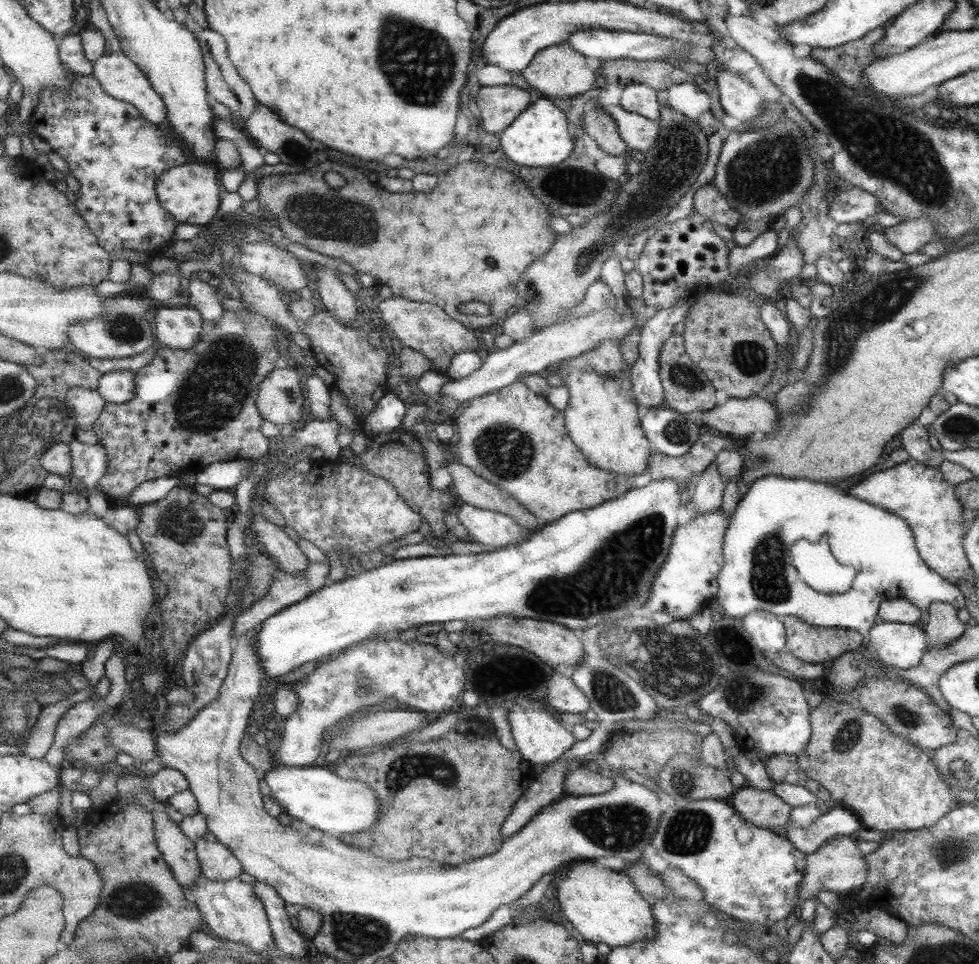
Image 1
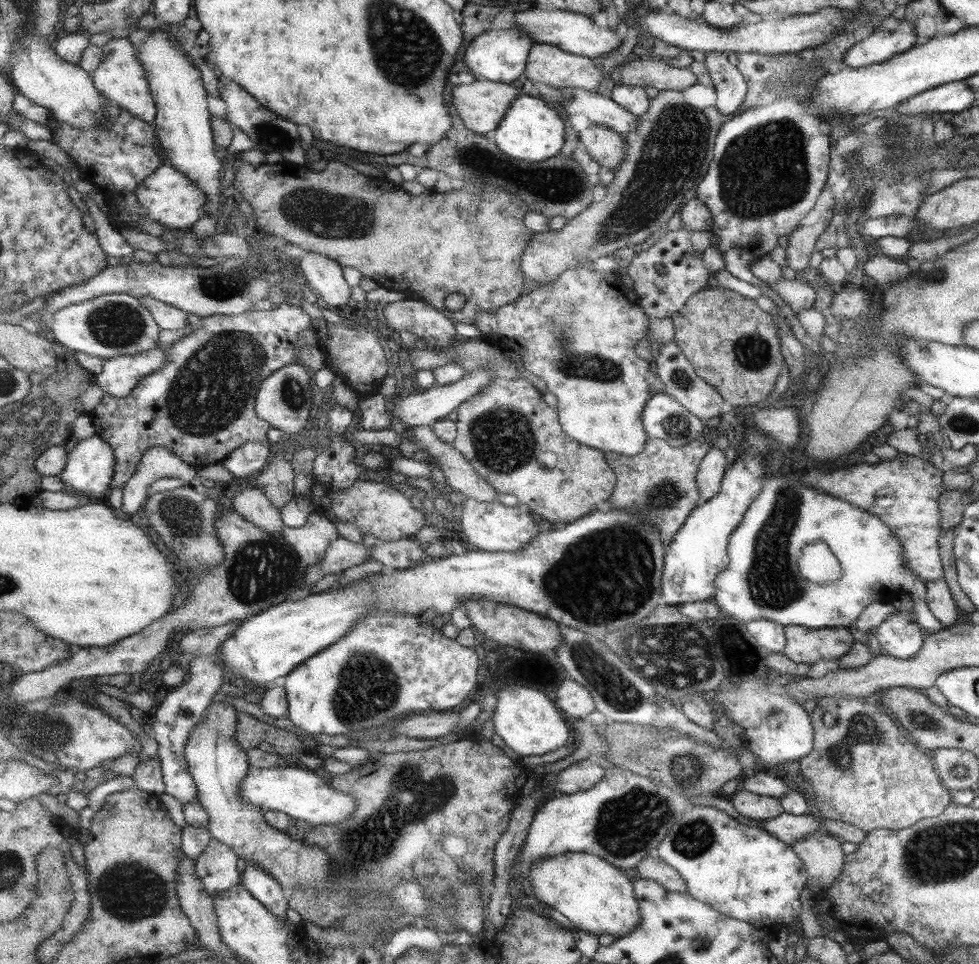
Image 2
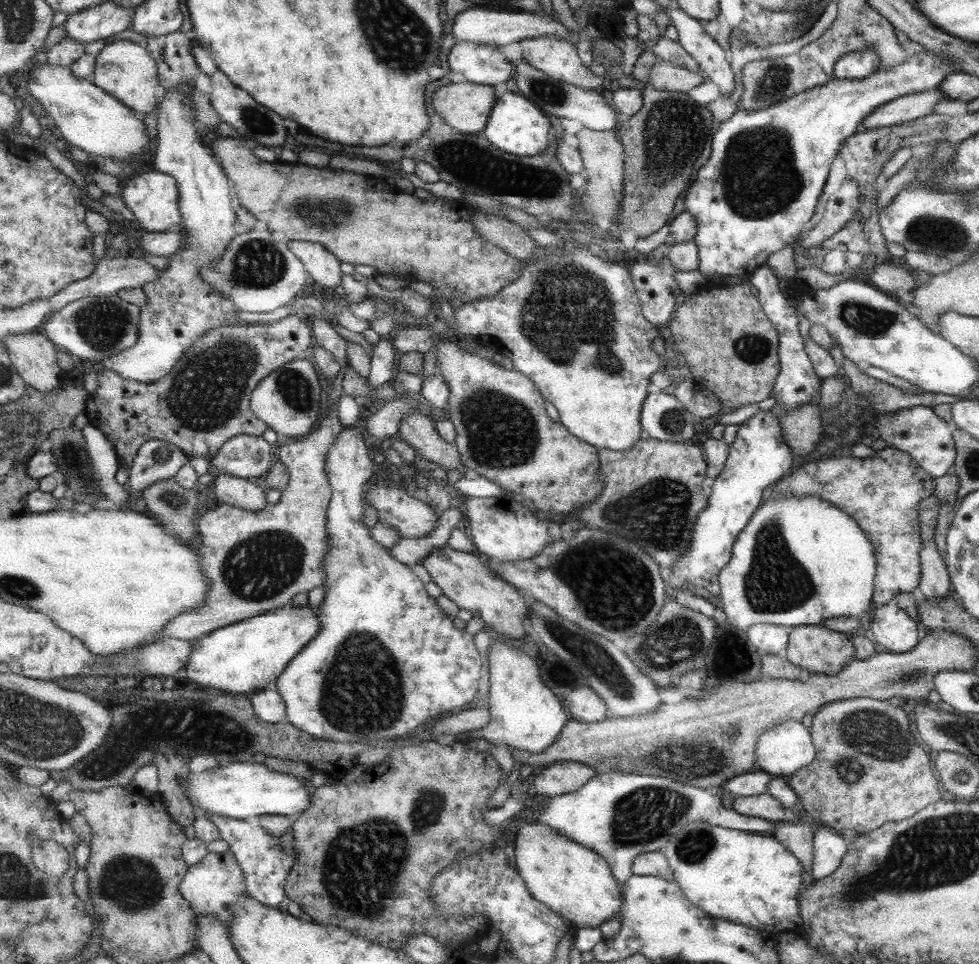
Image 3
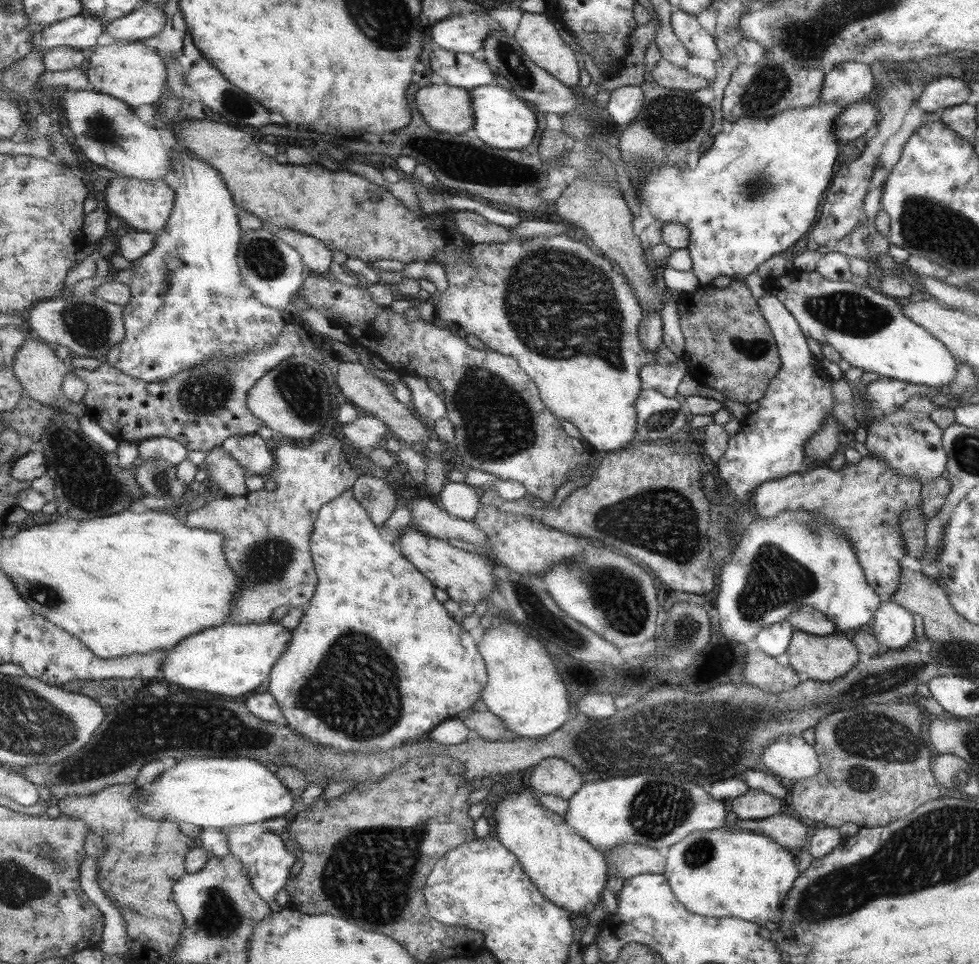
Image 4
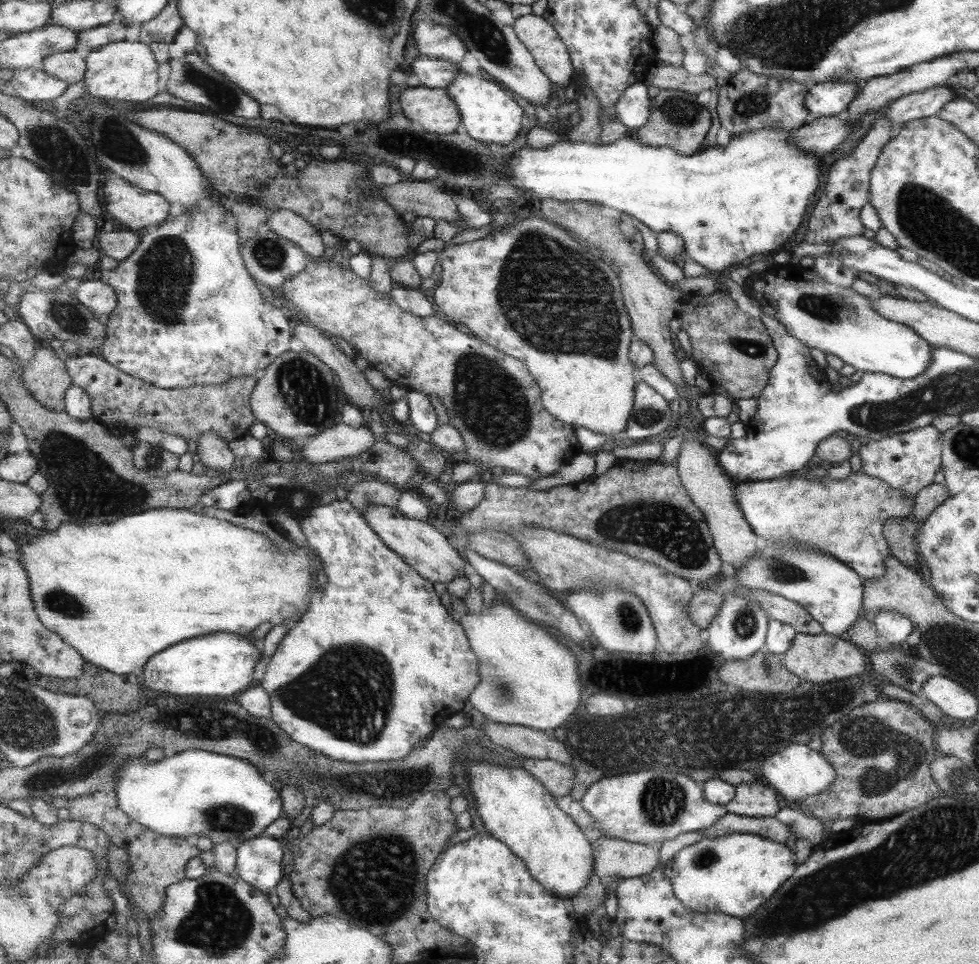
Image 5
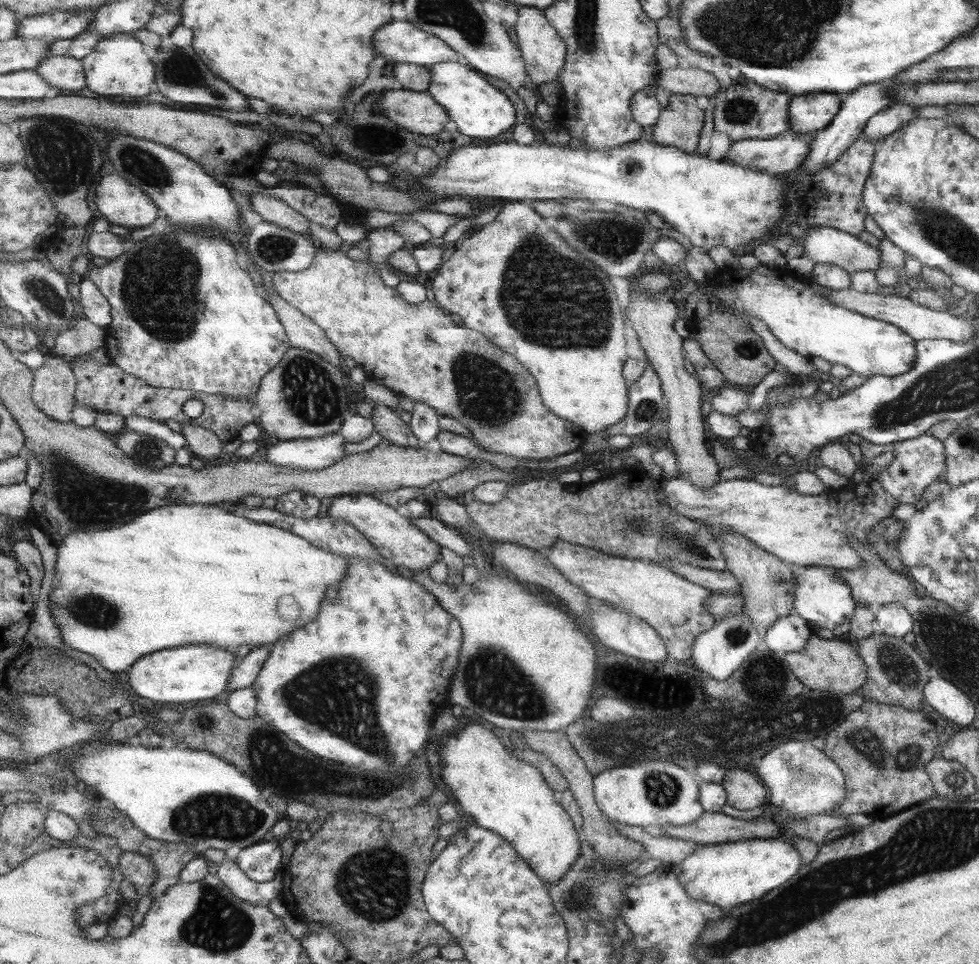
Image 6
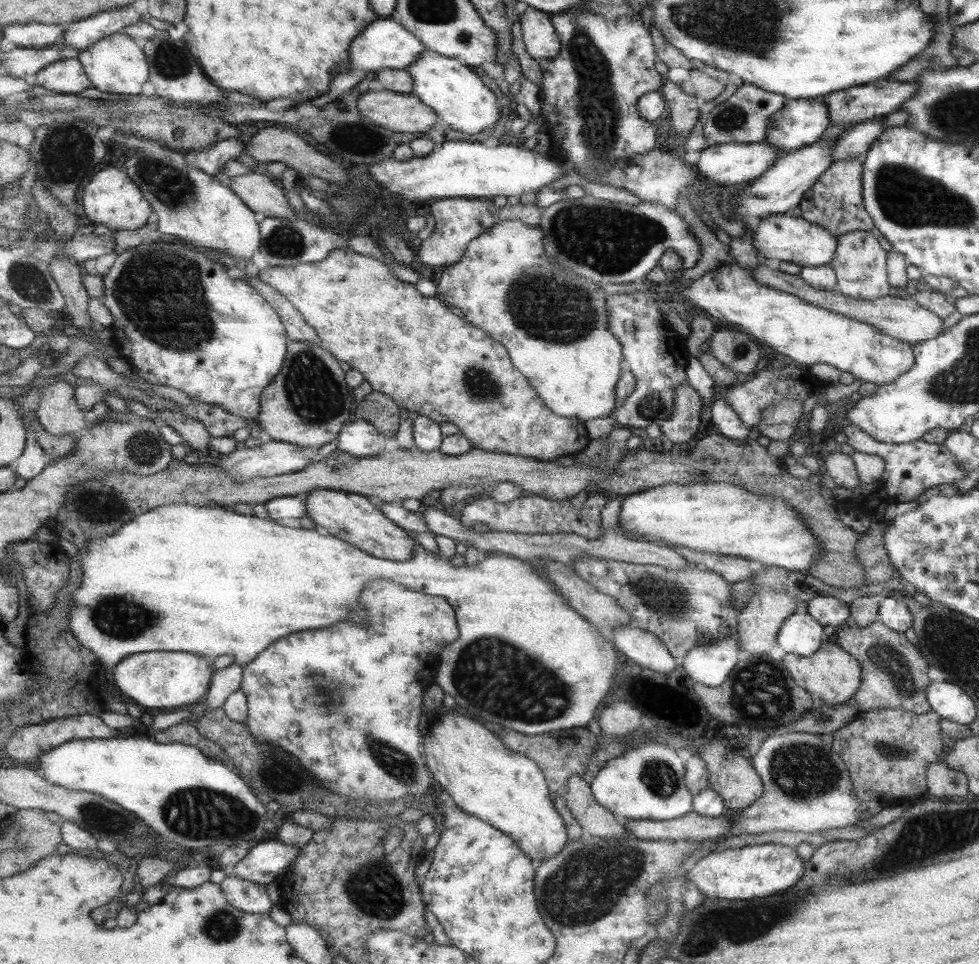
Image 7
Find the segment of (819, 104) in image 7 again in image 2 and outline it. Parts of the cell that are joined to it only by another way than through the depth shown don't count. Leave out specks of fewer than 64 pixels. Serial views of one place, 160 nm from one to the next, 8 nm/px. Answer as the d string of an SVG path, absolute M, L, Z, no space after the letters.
M898 21L893 28L877 27L866 39L857 41L844 52L842 62L849 68L879 64L905 52L915 42L913 25L907 21Z

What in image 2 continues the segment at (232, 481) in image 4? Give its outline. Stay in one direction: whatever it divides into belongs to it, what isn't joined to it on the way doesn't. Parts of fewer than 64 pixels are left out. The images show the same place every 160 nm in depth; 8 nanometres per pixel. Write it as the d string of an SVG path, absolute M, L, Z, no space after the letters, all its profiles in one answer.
M261 488L245 489L239 495L234 496L231 501L235 512L242 514L259 528L274 533L280 533L284 529L281 511Z

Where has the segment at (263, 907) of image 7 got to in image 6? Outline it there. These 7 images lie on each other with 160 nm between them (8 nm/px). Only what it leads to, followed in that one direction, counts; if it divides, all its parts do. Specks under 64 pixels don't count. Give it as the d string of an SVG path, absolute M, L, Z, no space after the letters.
M227 854L225 856L218 867L217 875L237 898L249 904L269 906L273 900L281 897L281 892L284 889L282 873L268 883L252 881L239 868L235 855Z

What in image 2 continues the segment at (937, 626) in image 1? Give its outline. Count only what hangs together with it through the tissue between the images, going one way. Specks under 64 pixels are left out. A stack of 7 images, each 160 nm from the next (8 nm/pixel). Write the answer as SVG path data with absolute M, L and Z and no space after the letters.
M943 577L924 582L927 586L925 596L927 598L928 609L939 620L943 628L950 627L960 621L960 614L956 604L953 602L950 590Z

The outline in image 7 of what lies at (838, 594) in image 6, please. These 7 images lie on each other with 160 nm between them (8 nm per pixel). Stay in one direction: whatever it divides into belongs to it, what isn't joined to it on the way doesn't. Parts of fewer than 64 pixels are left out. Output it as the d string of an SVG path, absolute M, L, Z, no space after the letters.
M819 596L806 602L806 613L821 626L829 625L835 629L844 626L849 616L849 606L830 596Z

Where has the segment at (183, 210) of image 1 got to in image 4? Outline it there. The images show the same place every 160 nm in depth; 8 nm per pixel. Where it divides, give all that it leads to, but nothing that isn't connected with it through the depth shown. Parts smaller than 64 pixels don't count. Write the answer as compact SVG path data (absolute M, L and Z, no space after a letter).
M115 176L109 180L109 188L105 188L105 203L108 209L122 218L132 230L159 234L167 226L176 206L176 192L169 180L160 178L155 182Z

